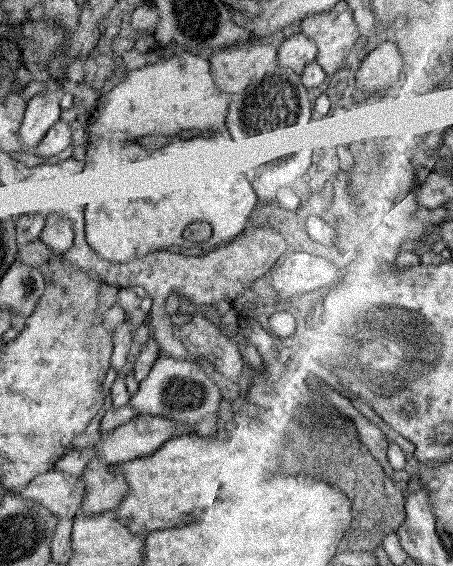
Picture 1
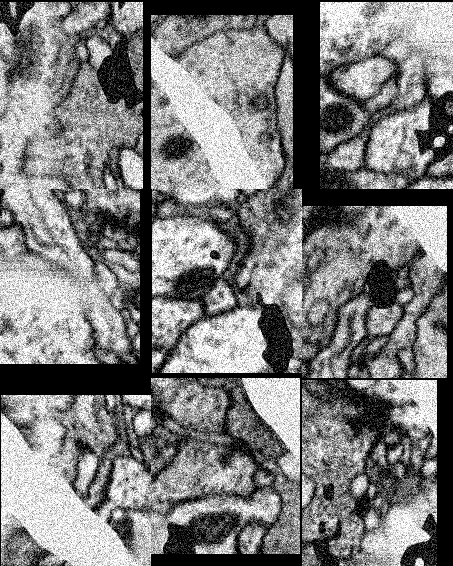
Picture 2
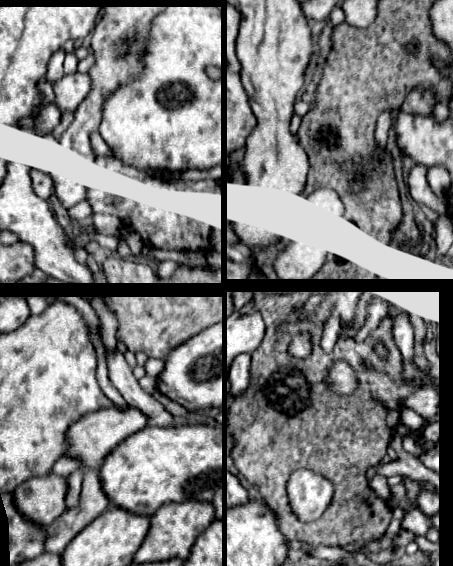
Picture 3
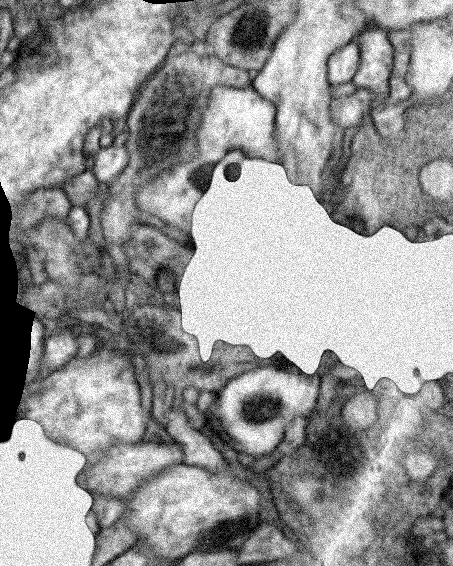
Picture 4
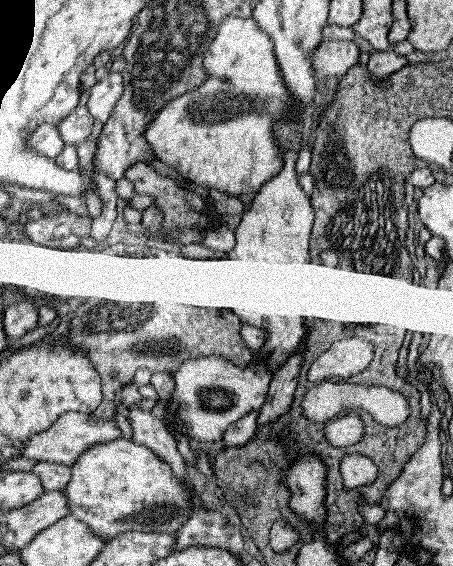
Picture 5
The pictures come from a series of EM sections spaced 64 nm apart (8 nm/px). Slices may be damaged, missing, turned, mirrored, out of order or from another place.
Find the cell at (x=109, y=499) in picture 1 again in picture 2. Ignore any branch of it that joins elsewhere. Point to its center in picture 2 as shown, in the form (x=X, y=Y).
(x=414, y=77)

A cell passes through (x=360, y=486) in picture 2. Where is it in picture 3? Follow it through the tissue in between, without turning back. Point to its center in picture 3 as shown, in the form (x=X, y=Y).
(x=379, y=484)

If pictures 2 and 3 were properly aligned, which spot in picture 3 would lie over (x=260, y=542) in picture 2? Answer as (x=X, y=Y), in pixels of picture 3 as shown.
(x=249, y=364)

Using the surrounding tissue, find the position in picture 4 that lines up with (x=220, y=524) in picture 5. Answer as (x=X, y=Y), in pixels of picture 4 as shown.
(x=277, y=540)

